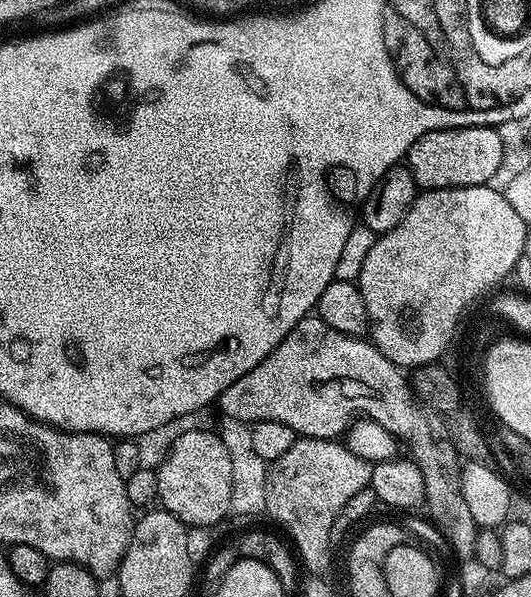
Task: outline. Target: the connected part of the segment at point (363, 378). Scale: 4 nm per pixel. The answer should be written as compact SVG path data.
M307 316L298 321L296 328L292 328L292 332L288 332L288 336L284 336L284 340L280 340L280 344L276 344L276 348L272 348L272 352L268 352L268 356L264 356L260 364L256 364L256 368L244 372L240 380L224 388L220 399L221 413L249 424L276 420L280 424L288 424L288 428L292 428L295 435L303 438L331 440L345 435L350 429L351 421L359 416L380 424L380 428L384 428L398 439L399 443L404 444L405 449L406 446L410 449L409 457L420 468L420 476L424 476L424 510L430 513L435 528L446 537L447 544L460 557L473 559L480 527L476 520L472 520L472 511L464 501L464 492L460 488L463 467L460 455L453 441L445 437L438 438L433 424L430 423L431 415L424 409L411 383L406 383L402 374L405 374L403 367L385 358L369 341L353 338L344 332L336 332L336 328L328 328L328 324L324 324L324 320L317 316Z

